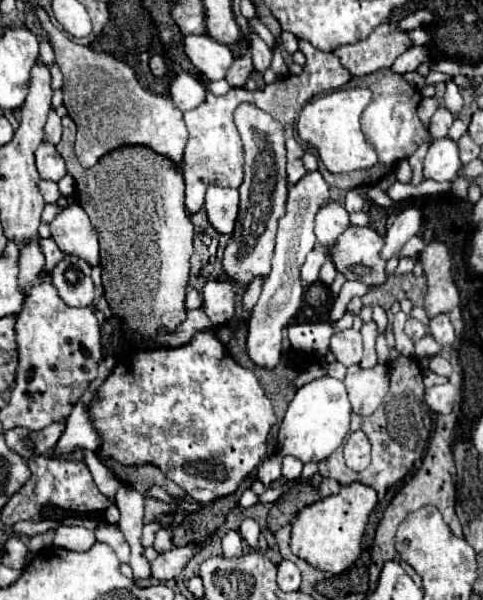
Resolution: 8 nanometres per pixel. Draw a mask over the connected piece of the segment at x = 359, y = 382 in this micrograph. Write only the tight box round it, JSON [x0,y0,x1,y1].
[343,364,389,416]

